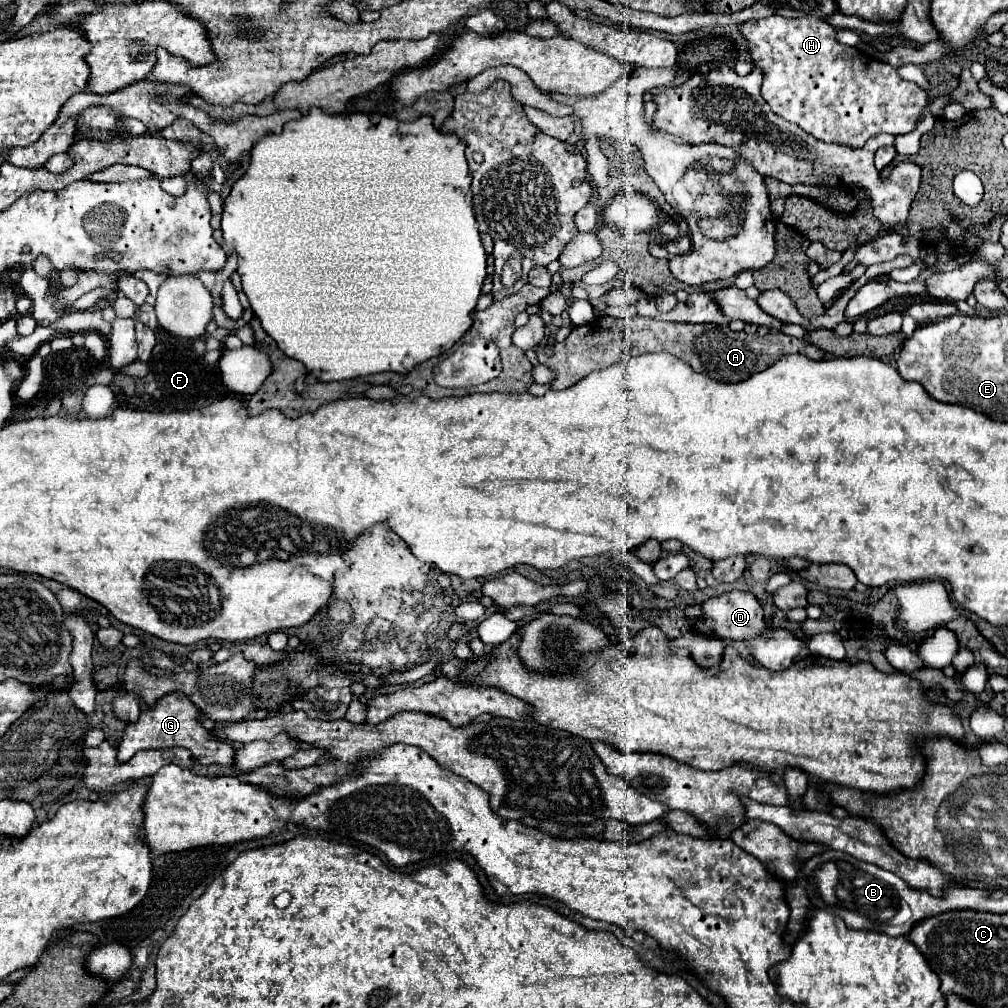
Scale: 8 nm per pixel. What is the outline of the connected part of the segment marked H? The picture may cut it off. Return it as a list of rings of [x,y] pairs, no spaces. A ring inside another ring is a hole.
[[[769,16],[769,18],[759,18],[759,20],[749,20],[745,24],[739,26],[739,32],[741,36],[747,40],[747,52],[749,52],[749,58],[753,62],[755,68],[759,68],[763,72],[763,84],[761,84],[761,96],[765,98],[765,102],[771,106],[771,110],[775,114],[779,114],[781,118],[789,120],[789,122],[795,122],[797,126],[801,126],[805,132],[809,132],[811,136],[815,136],[817,140],[823,140],[823,142],[835,142],[835,144],[843,144],[843,146],[851,146],[851,148],[861,148],[871,136],[875,134],[881,134],[881,132],[887,132],[887,134],[907,134],[915,128],[925,104],[927,104],[927,92],[921,90],[915,82],[907,82],[903,80],[899,74],[897,74],[897,68],[893,68],[891,64],[887,62],[879,62],[879,60],[867,60],[861,56],[861,52],[853,46],[845,46],[845,44],[839,44],[835,40],[835,28],[829,26],[827,22],[819,20],[819,18],[797,18],[797,20],[791,20],[791,18],[783,18],[783,16]],[[859,88],[871,88],[865,96],[859,96]]]

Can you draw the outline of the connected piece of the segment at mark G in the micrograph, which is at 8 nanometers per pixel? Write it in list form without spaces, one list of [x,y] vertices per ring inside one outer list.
[[[179,692],[167,694],[155,706],[143,706],[143,700],[141,700],[141,716],[139,716],[139,720],[135,724],[127,724],[123,742],[119,744],[117,762],[127,762],[141,750],[167,750],[167,748],[181,746],[181,748],[191,750],[195,760],[205,764],[205,766],[209,766],[209,764],[231,766],[233,752],[235,752],[233,746],[227,744],[227,742],[213,740],[209,736],[209,730],[205,730],[199,724],[197,716],[199,716],[199,710],[195,708],[195,704],[189,698],[185,698],[183,694],[179,694]]]

